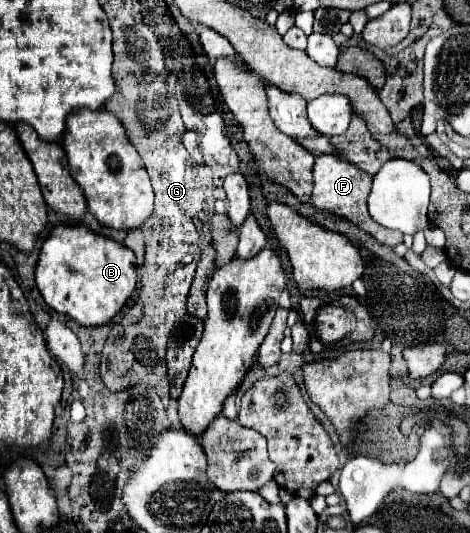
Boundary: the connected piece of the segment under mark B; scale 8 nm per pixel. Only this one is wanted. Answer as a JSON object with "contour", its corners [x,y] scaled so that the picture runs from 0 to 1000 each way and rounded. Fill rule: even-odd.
{"contour":[[[123,422],[85,467],[77,535],[98,572],[174,614],[217,614],[238,602],[289,546],[289,531],[289,478],[272,463],[221,448],[183,426]]]}

